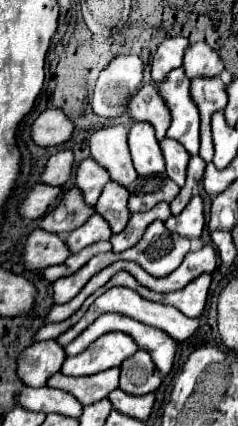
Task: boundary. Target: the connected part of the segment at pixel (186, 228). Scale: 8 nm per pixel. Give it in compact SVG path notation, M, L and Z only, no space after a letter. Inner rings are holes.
M195 195L189 205L179 213L179 215L171 215L165 221L165 227L177 235L183 235L187 239L191 237L199 237L203 231L205 219L203 219L203 201L199 195Z

